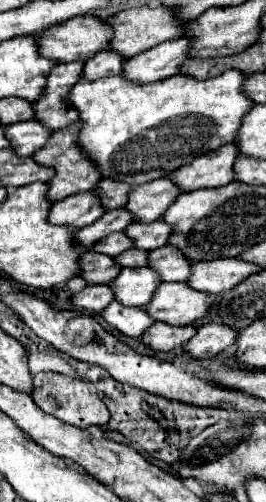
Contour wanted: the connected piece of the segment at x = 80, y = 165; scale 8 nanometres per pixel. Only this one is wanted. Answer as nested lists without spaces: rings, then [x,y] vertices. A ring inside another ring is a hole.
[[[76,122],[64,130],[54,130],[54,134],[46,142],[46,146],[34,154],[38,164],[56,168],[56,176],[48,182],[50,184],[48,200],[52,200],[52,202],[58,202],[58,200],[78,194],[78,192],[94,190],[96,184],[100,182],[100,174],[96,174],[96,168],[92,168],[92,160],[84,158],[84,152],[80,152],[80,148],[76,148],[76,132],[80,132],[80,122]]]

